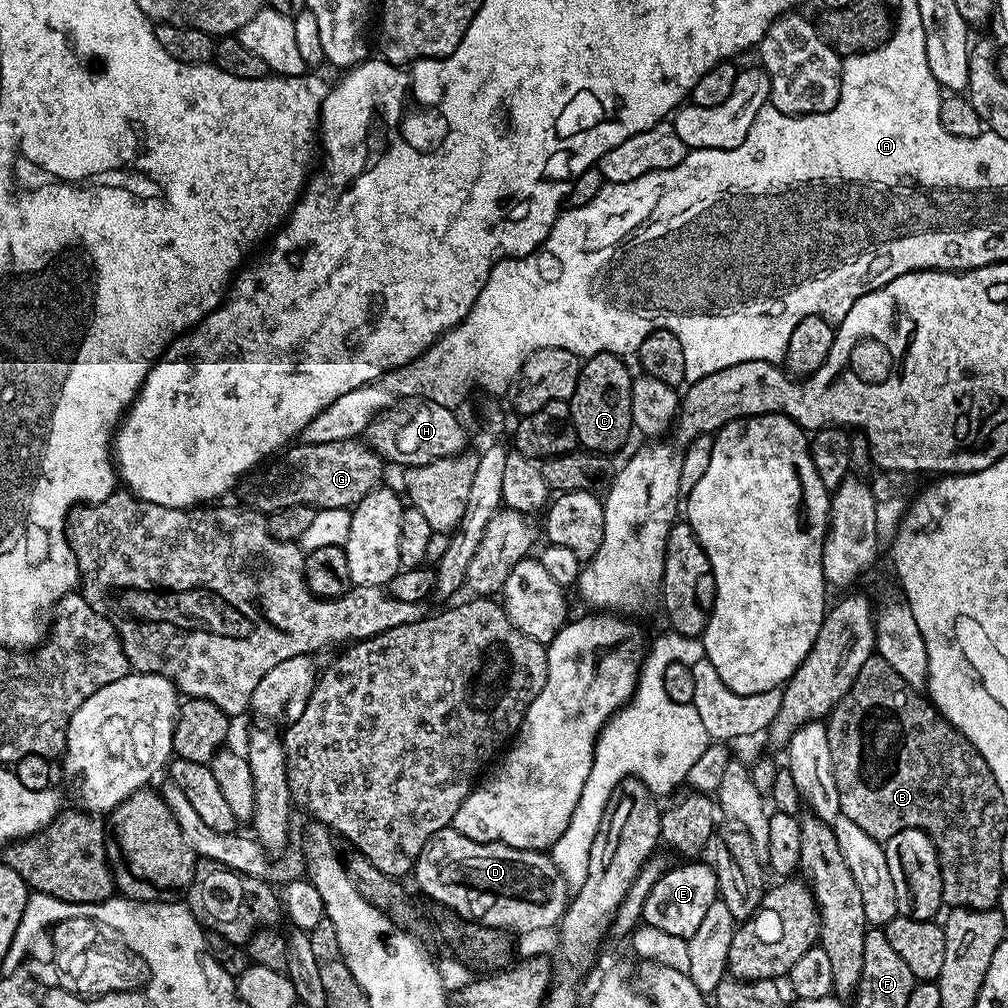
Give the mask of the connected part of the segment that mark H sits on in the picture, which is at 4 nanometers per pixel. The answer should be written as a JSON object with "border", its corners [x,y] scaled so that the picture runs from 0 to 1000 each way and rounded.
{"border":[[[401,395],[383,408],[376,409],[365,420],[360,436],[386,461],[410,464],[416,460],[426,460],[435,454],[454,452],[465,443],[460,421],[452,411],[449,406],[424,395]]]}

